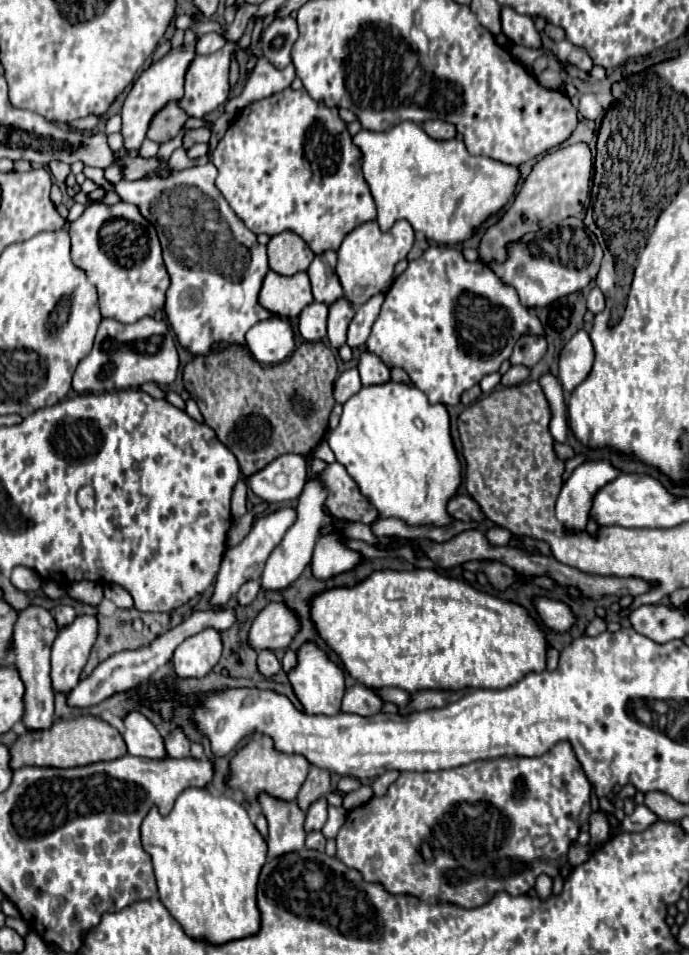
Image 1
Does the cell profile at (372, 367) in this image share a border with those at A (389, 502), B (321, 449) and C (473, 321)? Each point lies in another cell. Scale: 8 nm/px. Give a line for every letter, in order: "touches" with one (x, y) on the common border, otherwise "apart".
A: touches (375, 384)
B: apart
C: touches (377, 355)

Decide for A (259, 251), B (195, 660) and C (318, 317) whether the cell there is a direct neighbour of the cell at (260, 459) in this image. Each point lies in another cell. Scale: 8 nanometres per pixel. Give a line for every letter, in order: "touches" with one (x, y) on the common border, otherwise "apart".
A: touches (215, 345)
B: apart
C: touches (315, 341)

